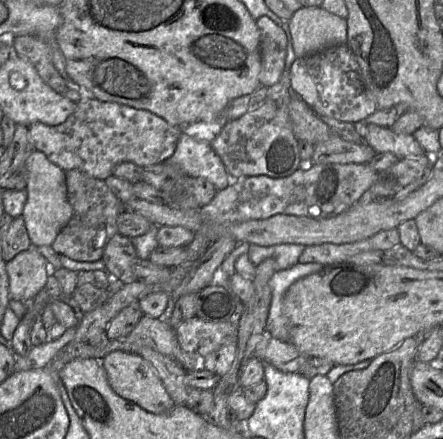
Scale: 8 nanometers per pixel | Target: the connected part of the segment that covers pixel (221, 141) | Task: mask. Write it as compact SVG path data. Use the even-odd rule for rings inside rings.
M284 69L279 81L267 88L266 100L260 106L237 119L224 122L222 130L211 142L232 179L258 175L282 178L304 166L289 114L293 93L290 71Z

